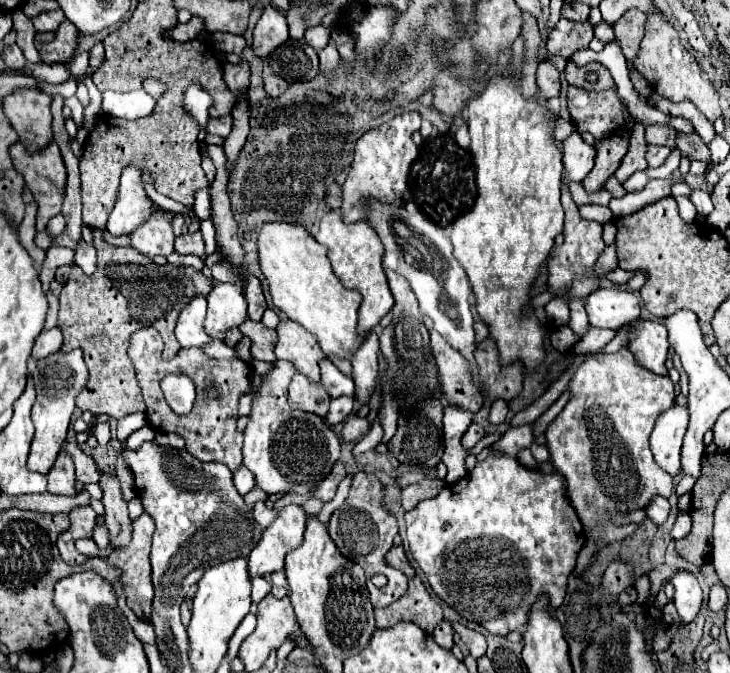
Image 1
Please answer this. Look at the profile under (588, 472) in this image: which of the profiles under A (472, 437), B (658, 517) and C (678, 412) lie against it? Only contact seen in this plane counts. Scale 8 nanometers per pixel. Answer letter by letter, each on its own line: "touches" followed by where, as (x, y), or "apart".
A: apart
B: touches (653, 500)
C: touches (650, 447)

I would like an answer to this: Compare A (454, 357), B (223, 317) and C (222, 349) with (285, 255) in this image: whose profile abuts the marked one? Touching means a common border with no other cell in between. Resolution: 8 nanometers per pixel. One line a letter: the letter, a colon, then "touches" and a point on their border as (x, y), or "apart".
A: apart
B: apart
C: apart

